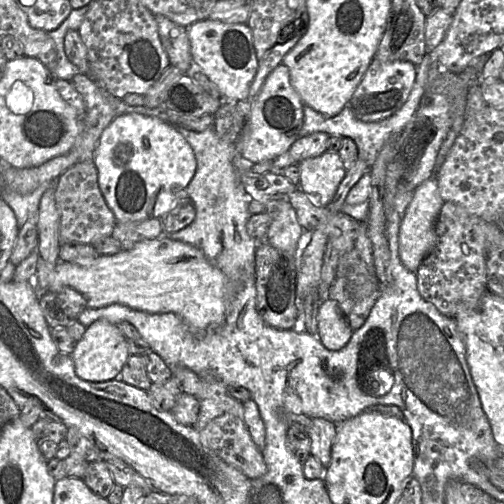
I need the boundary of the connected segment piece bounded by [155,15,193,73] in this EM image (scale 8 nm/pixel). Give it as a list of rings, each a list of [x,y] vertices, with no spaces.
[[[155,15],[162,46],[167,53],[170,65],[184,73],[192,70],[193,58],[190,50],[188,27],[179,25],[165,16]]]

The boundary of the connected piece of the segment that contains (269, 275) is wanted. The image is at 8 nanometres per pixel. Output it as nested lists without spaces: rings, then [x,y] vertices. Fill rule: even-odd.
[[[261,241],[255,251],[255,286],[257,310],[269,326],[292,330],[298,319],[296,307],[296,260],[295,257],[276,249],[267,241]]]

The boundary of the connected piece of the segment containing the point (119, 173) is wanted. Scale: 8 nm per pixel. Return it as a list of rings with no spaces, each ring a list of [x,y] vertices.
[[[138,113],[118,115],[103,131],[93,154],[98,171],[98,183],[117,221],[142,221],[165,217],[174,203],[187,196],[186,189],[193,179],[197,160],[184,136],[171,124]]]

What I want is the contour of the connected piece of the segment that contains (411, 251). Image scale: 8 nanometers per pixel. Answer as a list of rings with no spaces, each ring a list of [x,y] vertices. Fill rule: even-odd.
[[[435,178],[422,182],[413,192],[400,226],[399,253],[403,265],[412,272],[417,272],[425,257],[436,243],[435,224],[444,201],[440,195]]]

